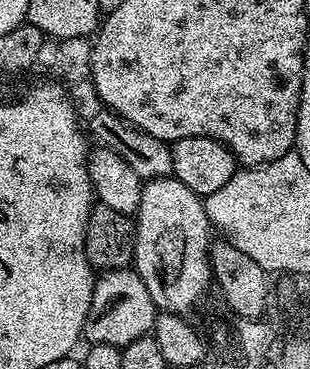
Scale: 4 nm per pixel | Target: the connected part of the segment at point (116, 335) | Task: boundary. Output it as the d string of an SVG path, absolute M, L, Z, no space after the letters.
M133 268L129 269L108 269L105 270L95 280L94 290L92 291L92 303L88 307L88 315L86 316L86 327L84 337L87 342L94 343L99 339L105 338L110 343L125 343L127 341L135 341L143 332L142 329L147 328L148 323L153 322L155 313L154 300L148 295L148 291L144 287L144 283L140 279L140 275Z

